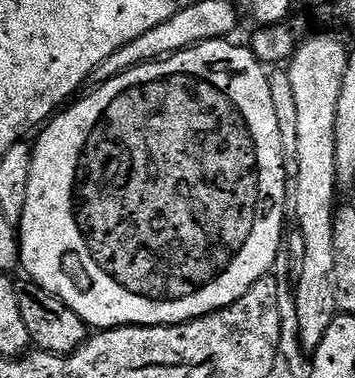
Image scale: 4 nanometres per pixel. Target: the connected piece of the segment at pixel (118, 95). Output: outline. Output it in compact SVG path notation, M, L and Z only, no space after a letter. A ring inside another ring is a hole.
M229 38L209 39L203 43L197 43L195 47L177 51L175 55L168 55L165 59L152 63L142 63L139 67L133 67L116 77L112 77L106 83L97 84L93 88L95 91L88 92L83 99L75 98L69 106L59 110L37 132L37 134L39 133L38 140L33 140L32 150L34 156L32 157L32 173L28 177L28 201L24 205L24 213L20 224L20 246L22 248L20 267L23 272L26 270L30 274L27 276L33 282L39 283L44 289L48 289L48 293L63 299L86 322L87 328L173 327L175 323L187 323L189 319L199 319L202 315L210 315L213 311L231 307L240 297L244 297L244 293L248 293L248 289L252 289L252 285L256 285L256 281L260 281L263 275L271 274L275 270L273 267L274 262L278 259L278 250L281 252L284 247L284 228L282 229L282 226L285 225L286 219L288 223L288 184L286 182L286 170L284 169L284 157L282 156L280 125L276 121L276 109L272 105L272 89L270 88L270 76L267 68L258 62L249 46L237 47L236 44L230 42L234 41Z

